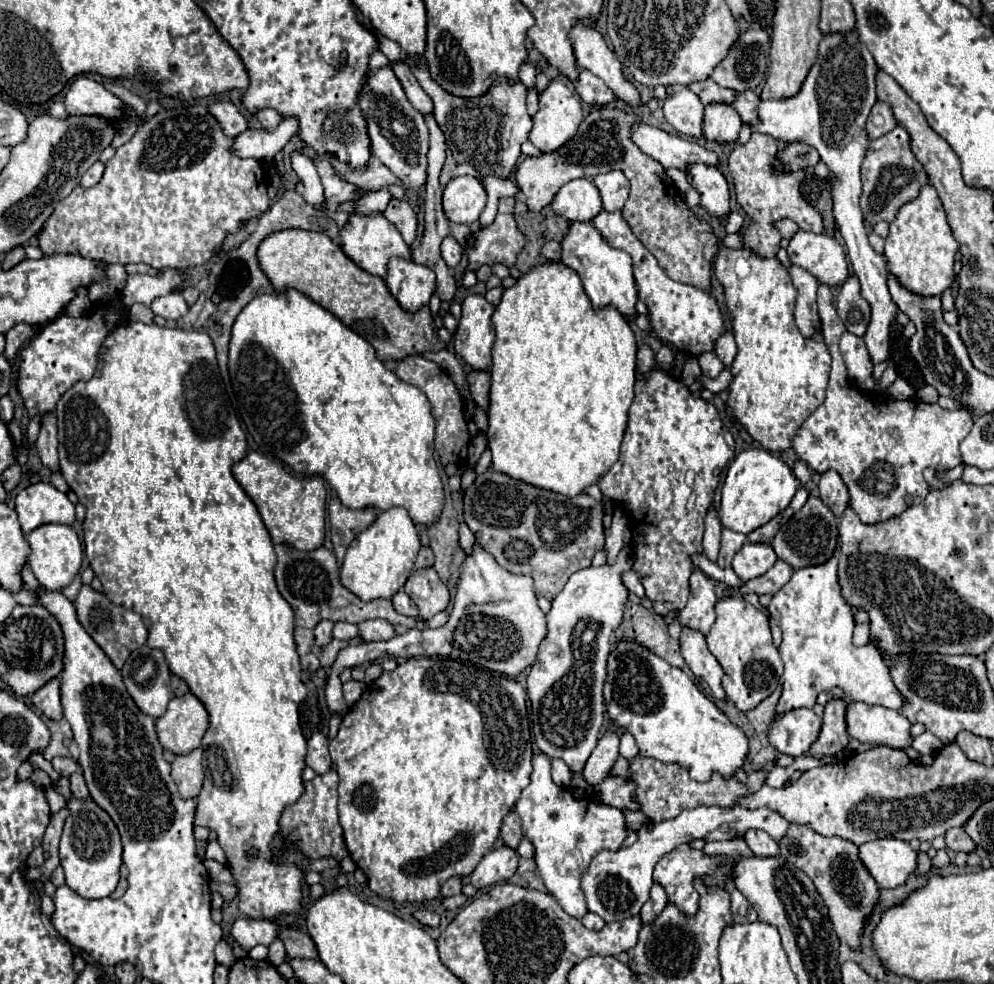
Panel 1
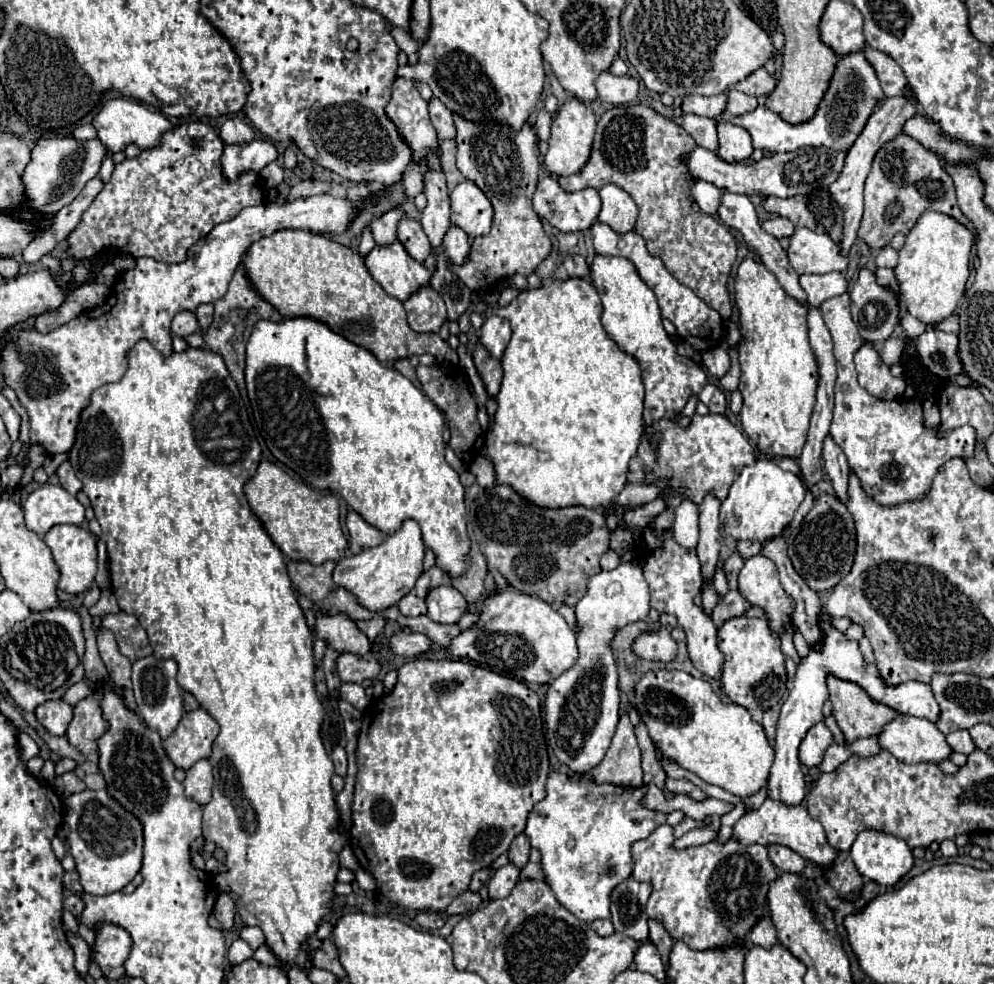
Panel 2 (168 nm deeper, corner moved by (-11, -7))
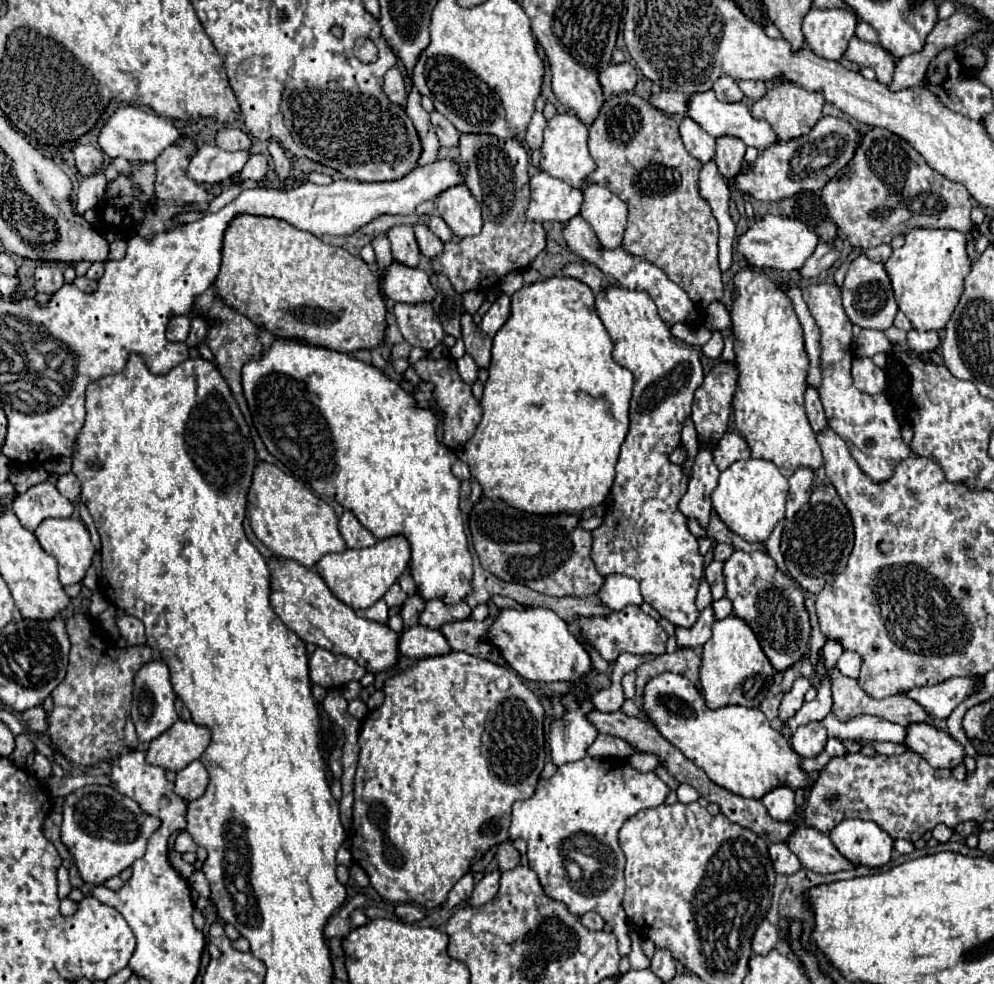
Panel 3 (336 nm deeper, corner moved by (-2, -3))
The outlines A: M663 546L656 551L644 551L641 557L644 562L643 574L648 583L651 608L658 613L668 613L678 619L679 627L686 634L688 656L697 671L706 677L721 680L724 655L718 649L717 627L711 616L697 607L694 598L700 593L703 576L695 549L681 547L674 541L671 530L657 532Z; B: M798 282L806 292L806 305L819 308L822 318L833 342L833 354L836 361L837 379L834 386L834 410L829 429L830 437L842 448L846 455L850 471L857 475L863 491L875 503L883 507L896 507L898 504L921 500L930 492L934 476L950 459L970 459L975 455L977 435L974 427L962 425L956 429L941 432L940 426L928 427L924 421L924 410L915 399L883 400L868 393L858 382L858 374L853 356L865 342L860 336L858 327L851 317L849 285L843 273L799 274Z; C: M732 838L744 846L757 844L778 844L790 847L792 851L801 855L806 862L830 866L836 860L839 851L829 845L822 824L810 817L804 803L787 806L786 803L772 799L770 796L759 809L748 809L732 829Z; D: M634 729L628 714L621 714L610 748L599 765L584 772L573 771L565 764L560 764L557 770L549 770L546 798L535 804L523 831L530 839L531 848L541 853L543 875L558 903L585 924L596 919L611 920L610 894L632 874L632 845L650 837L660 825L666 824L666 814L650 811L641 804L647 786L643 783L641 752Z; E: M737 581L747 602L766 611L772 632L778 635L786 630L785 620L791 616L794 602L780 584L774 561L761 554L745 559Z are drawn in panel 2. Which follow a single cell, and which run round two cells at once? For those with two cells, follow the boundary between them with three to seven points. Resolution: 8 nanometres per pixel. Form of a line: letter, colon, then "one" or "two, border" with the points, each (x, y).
A: one
B: two, border (847, 291), (828, 298), (819, 308)
C: one
D: two, border (557, 770), (568, 774), (574, 779), (587, 776), (599, 783), (644, 786)
E: one

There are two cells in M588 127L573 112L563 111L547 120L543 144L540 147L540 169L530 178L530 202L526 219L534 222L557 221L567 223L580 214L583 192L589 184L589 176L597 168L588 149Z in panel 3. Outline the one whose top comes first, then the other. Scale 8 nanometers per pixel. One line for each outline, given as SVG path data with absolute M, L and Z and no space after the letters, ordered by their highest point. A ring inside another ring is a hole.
M563 111L547 120L543 144L540 147L540 169L562 179L575 189L584 190L590 184L589 176L597 168L588 149L588 137L588 127L573 112Z
M539 171L530 178L530 202L526 219L534 222L557 221L567 223L580 214L583 192L558 177Z

